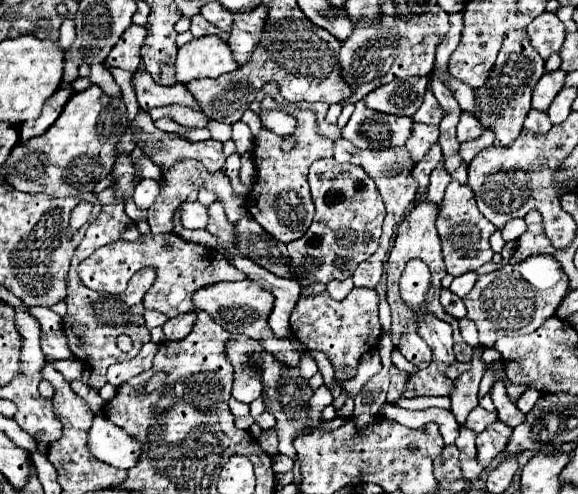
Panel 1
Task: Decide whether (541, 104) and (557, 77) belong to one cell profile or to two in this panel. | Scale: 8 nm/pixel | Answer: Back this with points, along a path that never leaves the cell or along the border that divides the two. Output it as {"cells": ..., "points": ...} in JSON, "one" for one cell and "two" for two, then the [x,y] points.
{"cells":"one","points":[[550,91]]}

